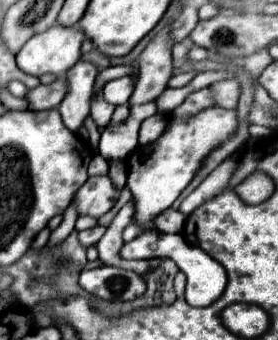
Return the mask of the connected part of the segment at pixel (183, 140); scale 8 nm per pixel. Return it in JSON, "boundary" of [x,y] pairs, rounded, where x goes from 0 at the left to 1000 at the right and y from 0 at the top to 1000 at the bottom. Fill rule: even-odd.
{"boundary":[[[802,315],[730,321],[730,332],[709,332],[701,344],[687,344],[687,356],[644,356],[644,368],[615,368],[615,379],[601,379],[601,391],[586,391],[558,421],[500,429],[460,459],[457,544],[478,568],[478,591],[493,609],[493,656],[522,668],[558,668],[543,644],[558,644],[579,621],[615,609],[615,597],[716,509],[730,468],[759,444],[817,421],[853,391],[853,374],[853,326]]]}

